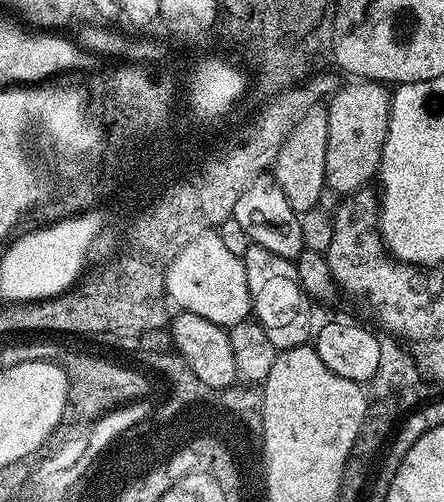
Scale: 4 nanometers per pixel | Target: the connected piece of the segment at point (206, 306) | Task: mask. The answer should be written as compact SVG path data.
M204 230L198 236L193 236L173 256L169 269L164 269L164 291L178 305L178 309L199 314L199 318L207 318L211 322L222 326L232 326L250 319L251 305L249 302L249 287L247 286L247 274L242 257L231 254L227 246L223 246L223 238L220 231Z

